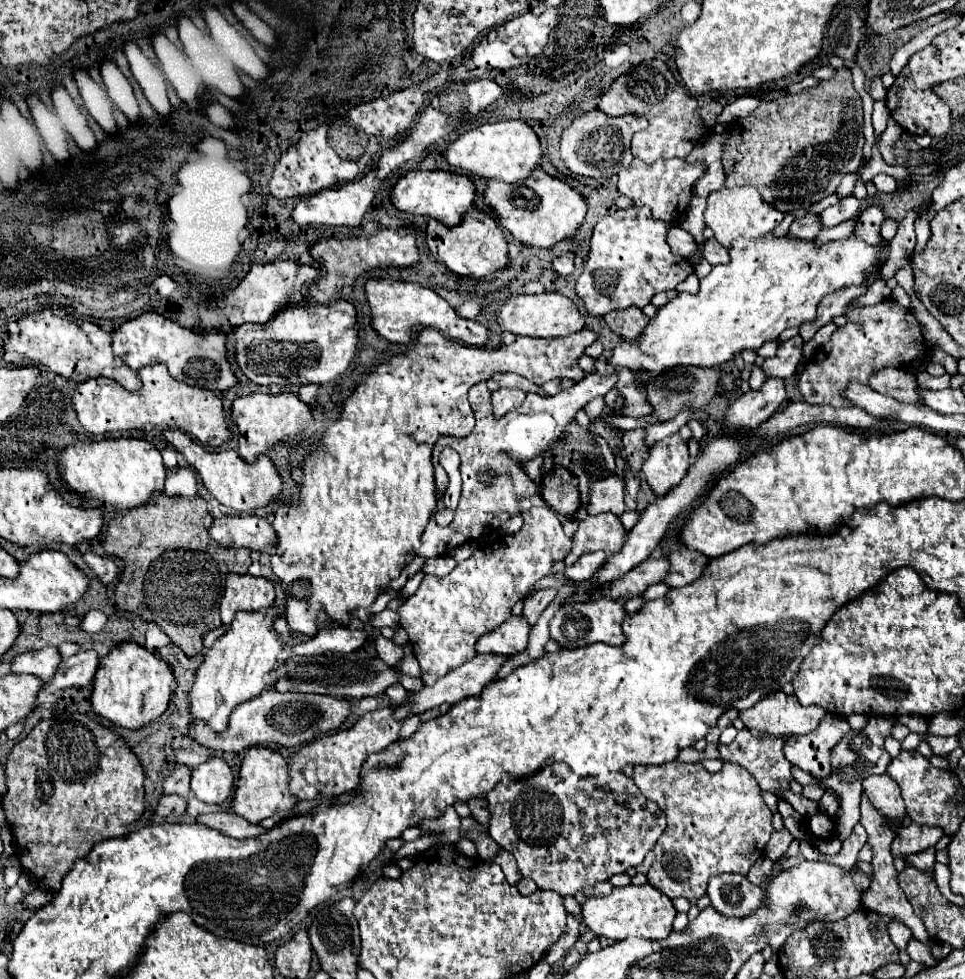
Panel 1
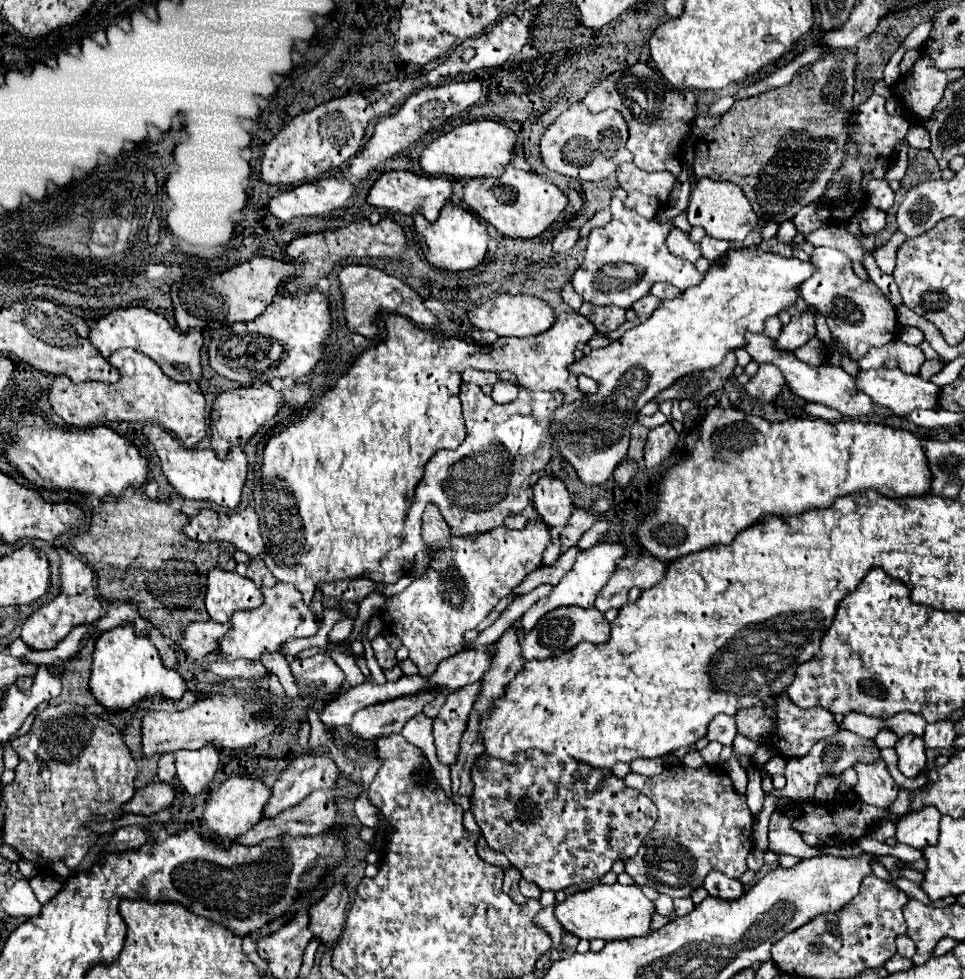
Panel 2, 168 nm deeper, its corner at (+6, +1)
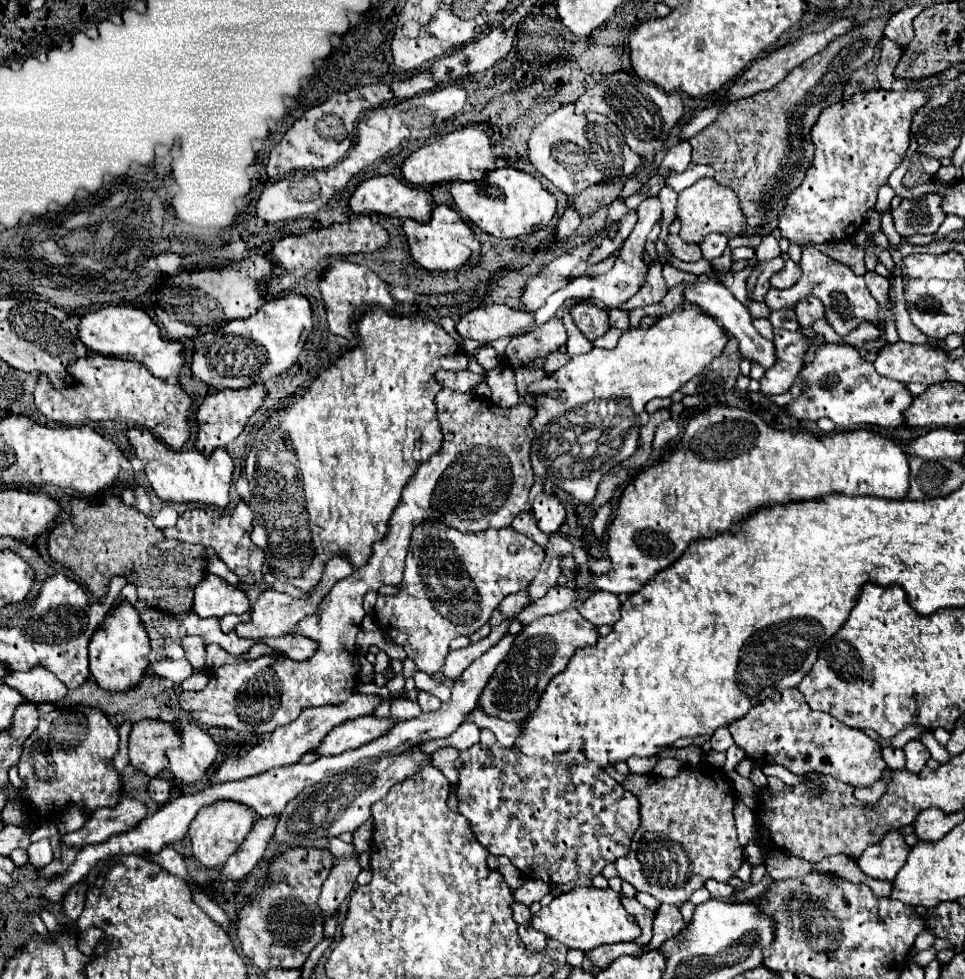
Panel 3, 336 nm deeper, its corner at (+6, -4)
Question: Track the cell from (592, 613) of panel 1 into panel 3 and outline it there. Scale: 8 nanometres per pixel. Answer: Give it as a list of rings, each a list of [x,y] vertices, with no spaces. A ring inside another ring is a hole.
[[[576,607],[532,621],[514,639],[508,659],[496,667],[484,691],[480,693],[478,703],[482,711],[490,717],[500,717],[512,723],[524,723],[536,711],[538,701],[550,679],[566,669],[572,653],[578,647],[594,645],[596,641],[598,641],[596,627],[590,621],[584,621],[584,617],[580,617]]]

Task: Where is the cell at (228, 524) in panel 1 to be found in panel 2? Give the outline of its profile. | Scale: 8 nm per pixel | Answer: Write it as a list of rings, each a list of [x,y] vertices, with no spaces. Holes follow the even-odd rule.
[[[204,508],[190,518],[184,534],[198,542],[230,542],[248,556],[264,552],[264,540],[258,528],[258,514],[252,508],[220,512]]]

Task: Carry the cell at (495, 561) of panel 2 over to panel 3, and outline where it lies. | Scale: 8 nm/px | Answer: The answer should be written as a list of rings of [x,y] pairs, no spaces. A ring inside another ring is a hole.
[[[428,519],[420,523],[412,533],[410,549],[406,555],[404,579],[398,587],[398,593],[388,597],[378,595],[378,601],[374,605],[378,627],[380,631],[386,631],[388,637],[406,651],[406,655],[418,665],[420,671],[432,675],[436,673],[436,669],[440,669],[440,665],[444,665],[450,641],[460,637],[462,633],[478,631],[482,625],[480,621],[488,621],[492,611],[500,605],[504,597],[528,587],[528,581],[532,581],[532,577],[540,571],[542,559],[544,549],[512,527],[486,529],[476,535],[466,535],[440,521]],[[508,545],[516,545],[518,551],[510,553]]]

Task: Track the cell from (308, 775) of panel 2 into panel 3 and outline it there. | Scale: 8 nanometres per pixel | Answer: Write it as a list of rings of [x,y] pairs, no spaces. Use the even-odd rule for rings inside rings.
[[[274,817],[258,819],[254,823],[252,831],[248,833],[246,841],[240,845],[240,849],[222,867],[220,881],[224,881],[224,883],[240,883],[240,879],[244,879],[254,869],[254,865],[262,859],[266,843],[274,835],[274,827],[276,827]]]

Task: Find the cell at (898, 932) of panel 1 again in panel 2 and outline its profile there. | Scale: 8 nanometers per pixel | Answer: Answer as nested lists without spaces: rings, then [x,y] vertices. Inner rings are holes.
[[[902,934],[902,936],[896,938],[896,946],[898,946],[898,954],[900,956],[910,958],[914,954],[914,944],[912,944],[912,940],[906,934]]]

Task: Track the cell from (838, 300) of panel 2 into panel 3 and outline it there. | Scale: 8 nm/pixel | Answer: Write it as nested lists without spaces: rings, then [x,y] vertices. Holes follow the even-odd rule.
[[[804,245],[800,267],[802,267],[802,277],[792,287],[770,289],[766,293],[764,303],[770,307],[770,311],[778,311],[778,309],[784,309],[784,307],[792,309],[796,305],[796,301],[800,301],[800,297],[814,295],[826,307],[826,321],[840,335],[848,335],[858,323],[864,323],[864,321],[870,321],[872,317],[876,317],[876,301],[868,293],[868,289],[864,285],[864,277],[854,275],[848,265],[844,265],[840,261],[834,261],[832,257],[820,253],[818,249],[814,249],[810,245]]]

